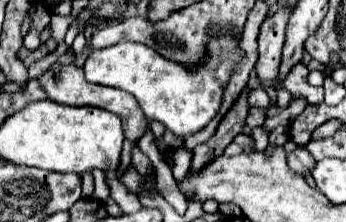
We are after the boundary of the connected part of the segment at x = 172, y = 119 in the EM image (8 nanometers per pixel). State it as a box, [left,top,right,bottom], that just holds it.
[83,25,245,137]

